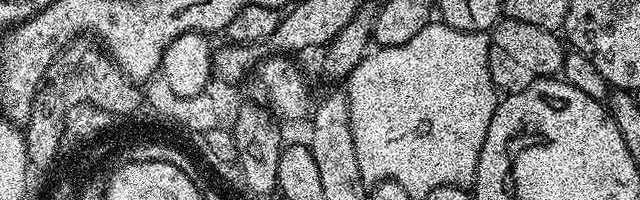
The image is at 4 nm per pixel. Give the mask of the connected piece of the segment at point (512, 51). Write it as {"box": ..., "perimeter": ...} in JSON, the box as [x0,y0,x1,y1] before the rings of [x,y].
{"box":[488,18,565,94],"perimeter":[[[503,18],[489,34],[488,68],[497,90],[505,94],[521,92],[535,79],[555,76],[563,68],[565,54],[565,44],[555,32],[524,21]]]}

